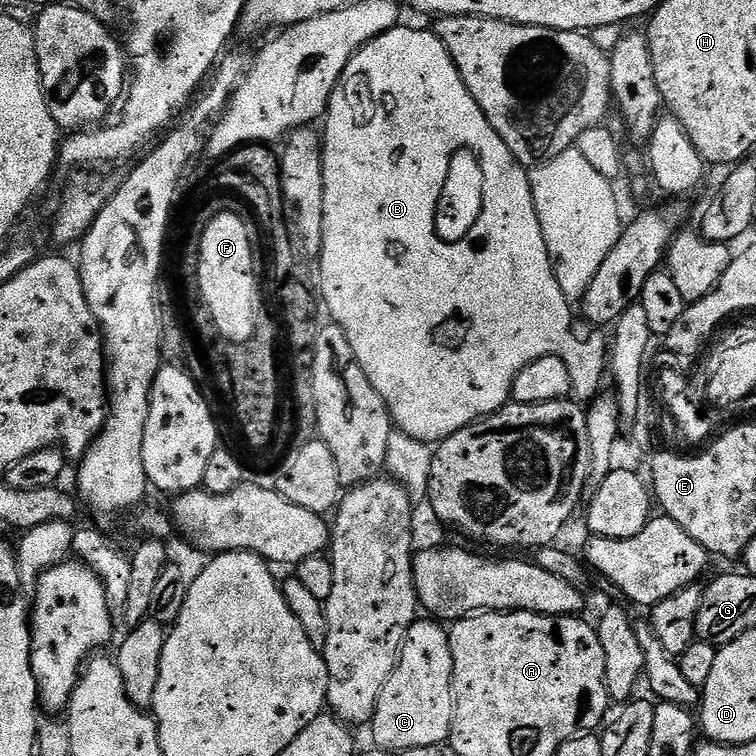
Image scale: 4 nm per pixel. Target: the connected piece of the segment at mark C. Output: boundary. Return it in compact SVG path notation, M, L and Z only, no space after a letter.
M417 618L409 626L394 670L376 699L371 728L373 742L388 754L447 741L452 733L452 655L443 623Z

